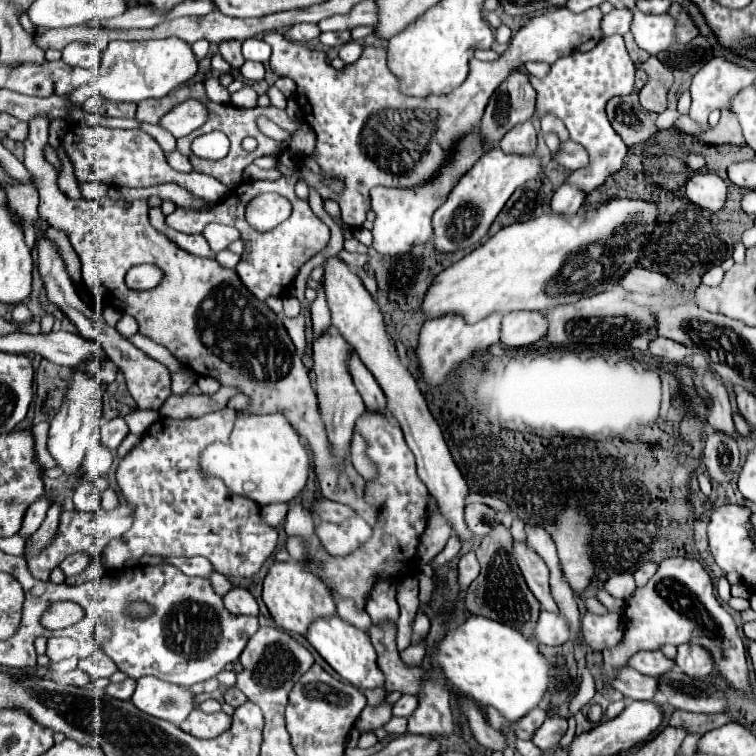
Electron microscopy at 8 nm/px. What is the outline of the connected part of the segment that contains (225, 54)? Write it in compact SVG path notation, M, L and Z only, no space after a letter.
M224 41L224 43L220 43L220 55L222 55L222 59L226 63L232 65L232 69L240 69L242 63L244 63L244 57L240 53L240 45L242 43L238 43L238 41Z

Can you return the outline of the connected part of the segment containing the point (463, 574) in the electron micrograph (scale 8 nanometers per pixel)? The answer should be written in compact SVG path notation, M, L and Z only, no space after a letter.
M474 551L464 553L458 561L458 585L460 589L468 589L468 585L478 577L480 573L480 563L474 555Z

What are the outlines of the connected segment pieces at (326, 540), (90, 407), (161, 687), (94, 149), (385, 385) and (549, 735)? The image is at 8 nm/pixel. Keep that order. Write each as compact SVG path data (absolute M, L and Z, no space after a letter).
M352 517L342 523L322 523L316 531L322 547L334 557L346 557L346 553L354 553L372 537L372 527L360 517Z
M72 373L70 389L66 393L66 401L58 415L50 423L50 435L48 435L48 453L56 461L58 469L64 471L66 477L74 477L82 465L90 435L98 429L98 419L102 417L102 393L100 393L100 381L88 373Z
M142 677L138 679L136 691L130 697L132 705L138 707L142 713L166 719L174 725L180 725L188 713L194 709L192 693L188 687L170 685L158 681L156 677Z
M74 125L72 133L70 127L66 129L62 145L74 163L74 171L80 183L100 181L108 187L152 187L162 183L176 183L202 199L222 201L228 195L228 187L224 187L210 175L202 175L196 171L192 173L174 171L168 165L160 145L142 129L108 129L98 125L94 127Z
M330 257L324 263L324 271L326 271L324 273L324 287L326 287L328 307L332 313L332 325L338 329L338 333L342 333L342 337L346 337L346 341L350 341L350 345L354 345L362 363L370 369L370 373L374 375L374 379L382 387L382 391L388 399L388 405L390 405L390 413L398 419L398 423L404 431L404 439L416 457L420 481L426 485L428 493L436 499L440 513L448 519L448 523L454 529L454 533L458 535L458 539L462 543L476 539L476 535L468 529L468 525L464 521L468 485L452 461L452 455L444 443L442 431L440 431L436 419L432 417L432 413L428 411L426 399L420 393L416 379L412 377L408 367L402 365L402 361L396 353L396 347L384 329L382 313L376 307L376 301L364 289L362 281L340 259Z
M546 717L544 723L536 729L532 743L538 749L546 751L548 747L552 747L554 743L560 741L560 737L566 733L566 727L568 727L568 721L564 717Z

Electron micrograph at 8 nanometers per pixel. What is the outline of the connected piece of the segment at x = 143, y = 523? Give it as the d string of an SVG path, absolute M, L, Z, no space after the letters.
M222 409L216 413L208 413L198 419L166 419L160 417L144 435L142 441L120 461L120 467L116 471L116 481L120 487L120 493L124 501L132 507L134 523L132 527L112 539L106 549L104 549L104 567L106 569L120 569L122 563L130 557L194 557L202 555L206 557L214 571L222 575L232 575L232 577L252 577L260 571L262 563L274 553L276 543L278 543L278 531L276 527L268 525L262 515L260 515L260 505L230 493L222 481L206 481L202 477L202 469L198 469L198 457L200 451L210 445L210 441L216 439L226 439L230 435L230 429L234 425L236 411L234 409Z

